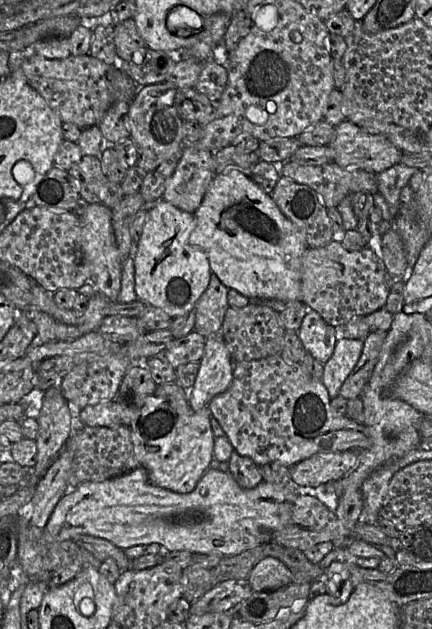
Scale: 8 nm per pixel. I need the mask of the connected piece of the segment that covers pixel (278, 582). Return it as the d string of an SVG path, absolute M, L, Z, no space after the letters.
M266 557L251 570L248 581L254 592L281 589L295 580L294 573L280 560Z

